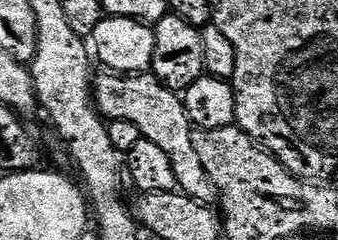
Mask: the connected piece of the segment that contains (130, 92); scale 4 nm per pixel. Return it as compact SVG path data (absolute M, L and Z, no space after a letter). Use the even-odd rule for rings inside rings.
M102 72L92 82L92 102L103 119L115 122L128 120L131 126L140 128L143 138L159 145L168 154L172 172L176 175L179 191L203 204L219 201L220 191L212 184L204 171L200 156L194 146L194 126L187 116L185 101L168 89L152 72L136 75Z

